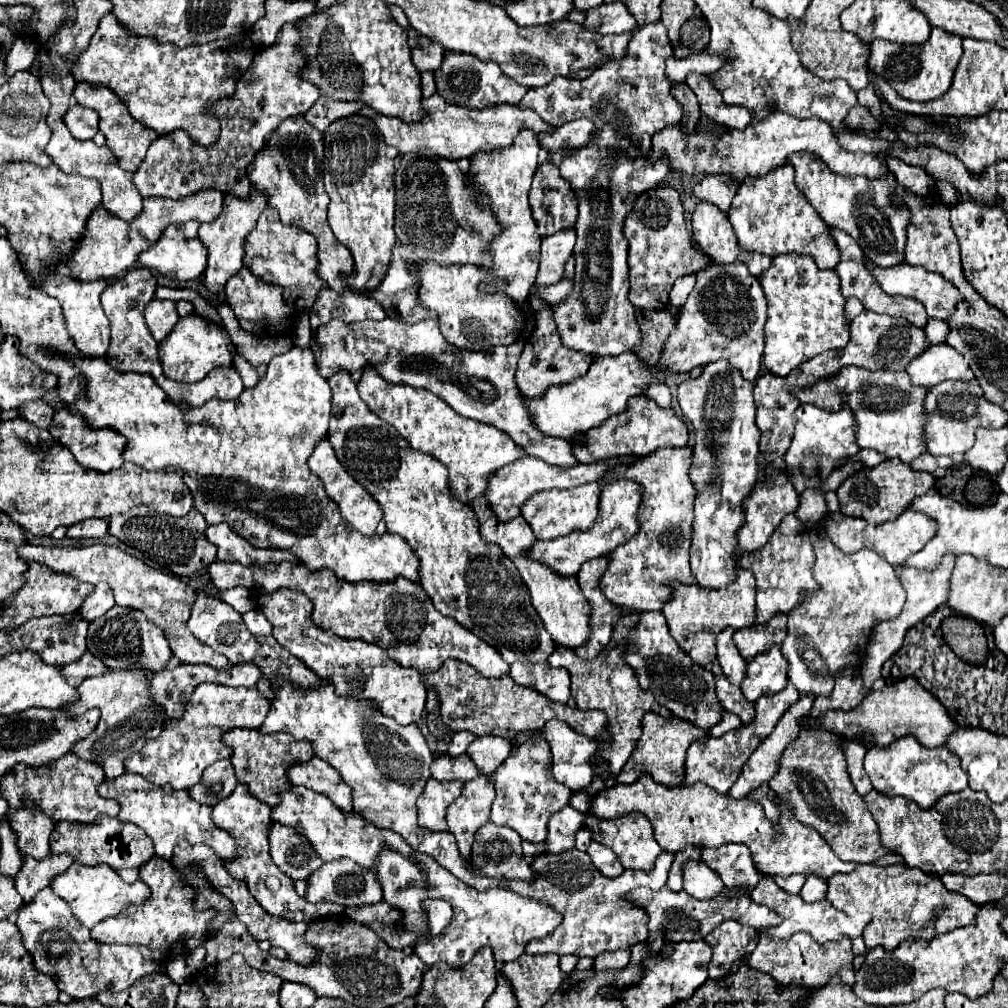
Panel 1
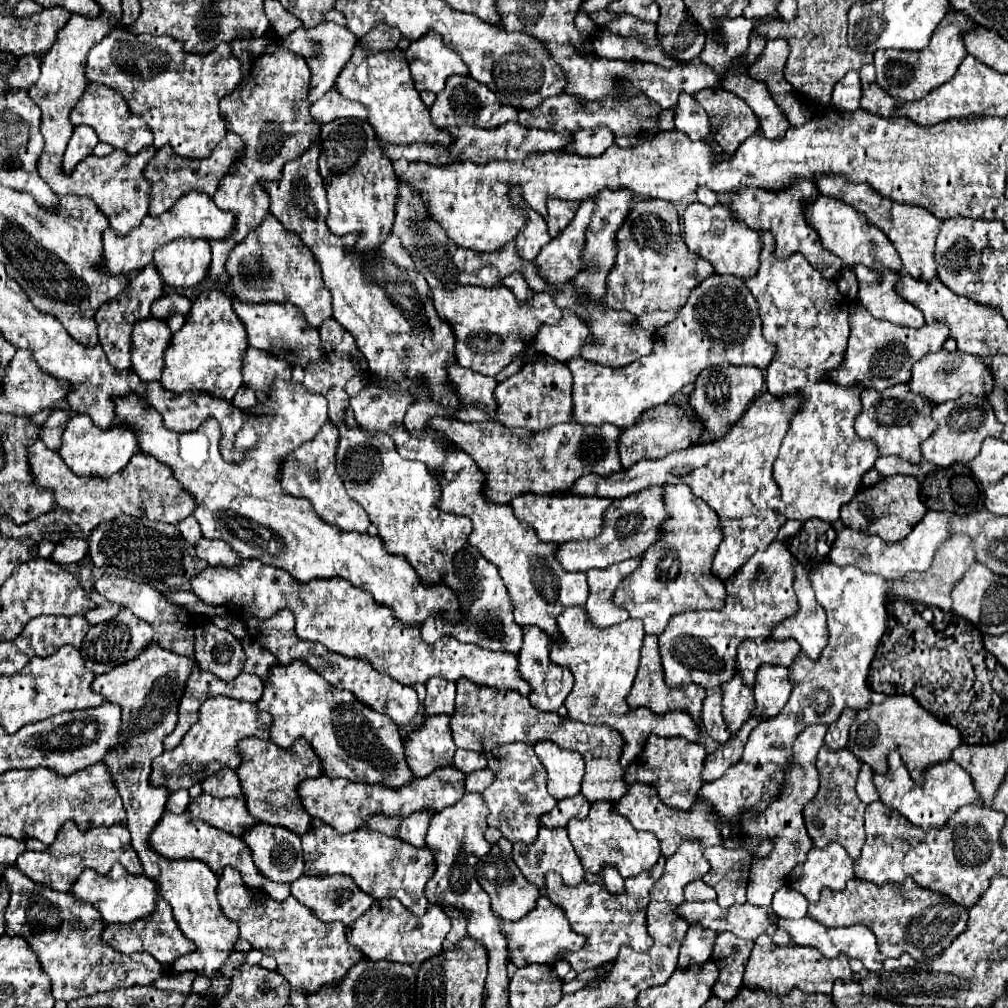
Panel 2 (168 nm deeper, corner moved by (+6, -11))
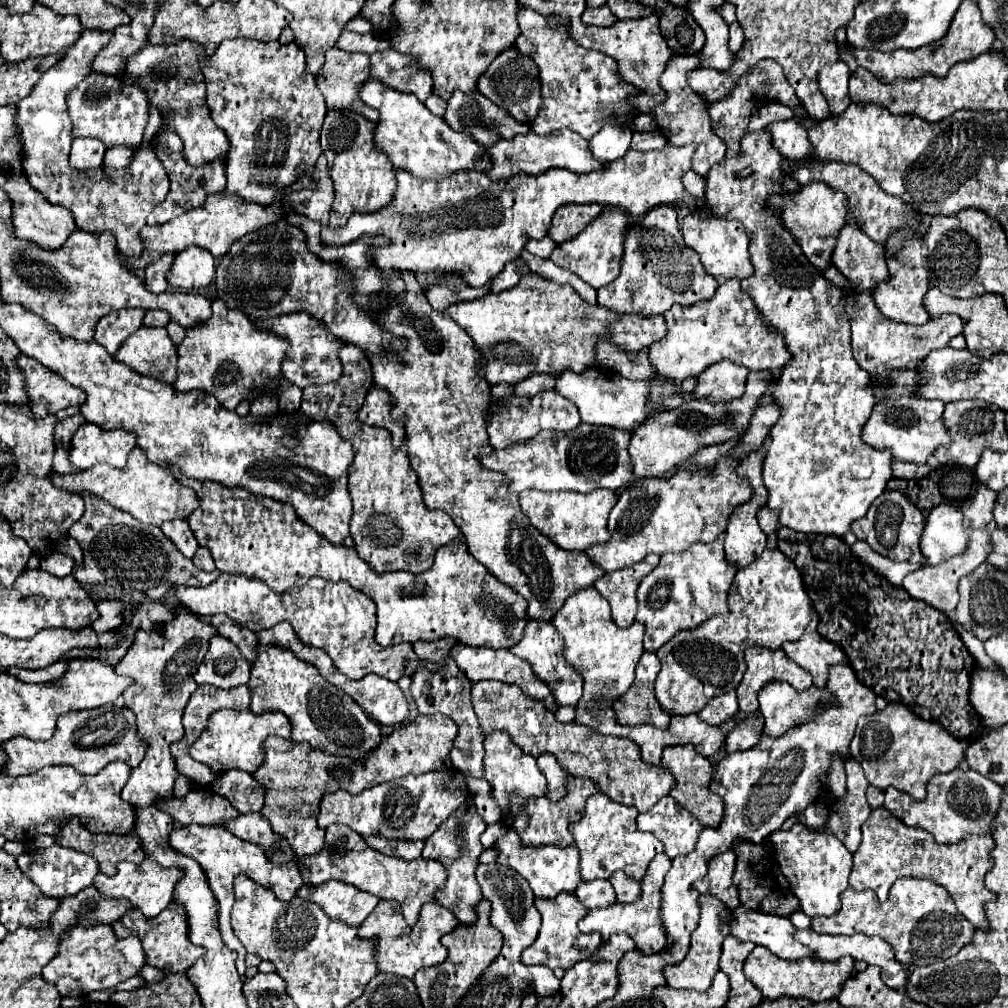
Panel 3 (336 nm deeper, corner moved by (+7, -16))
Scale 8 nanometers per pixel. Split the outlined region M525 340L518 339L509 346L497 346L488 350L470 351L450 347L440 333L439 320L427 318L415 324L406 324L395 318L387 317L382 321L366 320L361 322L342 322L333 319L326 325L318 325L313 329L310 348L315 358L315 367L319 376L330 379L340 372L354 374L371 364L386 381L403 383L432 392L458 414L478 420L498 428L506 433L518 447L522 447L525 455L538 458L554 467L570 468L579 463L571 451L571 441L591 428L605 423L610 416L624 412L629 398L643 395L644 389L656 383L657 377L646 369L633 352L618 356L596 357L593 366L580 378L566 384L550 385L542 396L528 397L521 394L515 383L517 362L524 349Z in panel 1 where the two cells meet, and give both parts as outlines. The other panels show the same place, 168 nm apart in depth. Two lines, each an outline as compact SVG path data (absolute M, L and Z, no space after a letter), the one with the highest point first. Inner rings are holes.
M390 317L382 321L368 319L352 323L333 319L313 329L310 339L315 367L323 379L333 378L340 372L354 374L371 364L386 381L432 392L458 414L498 428L522 447L525 455L554 467L570 468L579 463L572 454L571 441L538 431L519 399L515 375L524 345L525 340L518 339L509 346L480 351L450 347L440 333L439 320L435 318L415 324Z
M626 352L618 356L602 356L596 357L593 366L588 372L580 378L571 380L566 384L550 385L544 391L542 396L528 397L519 393L519 399L523 401L523 407L526 407L528 415L530 415L531 423L542 434L562 438L564 440L573 441L591 428L597 427L605 423L610 416L624 412L628 406L629 398L643 395L644 389L651 383L656 383L657 377L646 369L644 363L639 361L638 356L633 352Z

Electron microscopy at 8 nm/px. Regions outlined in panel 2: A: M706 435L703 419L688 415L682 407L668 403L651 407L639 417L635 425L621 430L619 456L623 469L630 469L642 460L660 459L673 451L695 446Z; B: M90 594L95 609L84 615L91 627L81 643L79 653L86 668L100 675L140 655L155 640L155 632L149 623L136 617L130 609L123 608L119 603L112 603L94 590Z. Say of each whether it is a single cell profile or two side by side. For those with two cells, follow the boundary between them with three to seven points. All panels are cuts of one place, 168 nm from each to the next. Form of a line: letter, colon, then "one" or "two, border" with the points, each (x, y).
A: one
B: two, border (123, 608), (112, 618), (91, 626)

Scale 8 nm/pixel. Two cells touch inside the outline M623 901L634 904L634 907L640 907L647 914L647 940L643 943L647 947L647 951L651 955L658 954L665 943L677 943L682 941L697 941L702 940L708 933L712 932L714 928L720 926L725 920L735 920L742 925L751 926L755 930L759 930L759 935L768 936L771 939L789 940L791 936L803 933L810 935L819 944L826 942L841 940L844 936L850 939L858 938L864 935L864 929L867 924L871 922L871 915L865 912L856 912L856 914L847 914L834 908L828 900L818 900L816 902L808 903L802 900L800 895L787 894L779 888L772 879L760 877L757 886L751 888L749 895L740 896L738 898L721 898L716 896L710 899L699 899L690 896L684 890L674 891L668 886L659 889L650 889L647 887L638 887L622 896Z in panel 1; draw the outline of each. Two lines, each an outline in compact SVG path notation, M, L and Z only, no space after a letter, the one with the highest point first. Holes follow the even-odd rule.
M767 876L760 877L757 886L751 888L749 899L756 904L770 908L781 917L778 925L759 930L759 935L768 936L771 939L789 940L791 936L803 933L810 935L811 939L814 939L819 944L825 944L826 942L841 940L844 936L848 936L850 939L863 936L865 927L871 922L871 915L865 912L856 912L856 914L841 912L825 899L812 903L804 902L800 895L783 892L782 888L779 888Z
M664 885L659 889L638 887L623 895L622 899L646 911L648 937L643 945L651 955L660 953L665 943L702 940L725 920L735 920L755 930L771 928L781 921L779 914L764 905L752 902L749 895L732 899L721 898L721 896L699 899L690 896L684 890L674 891Z

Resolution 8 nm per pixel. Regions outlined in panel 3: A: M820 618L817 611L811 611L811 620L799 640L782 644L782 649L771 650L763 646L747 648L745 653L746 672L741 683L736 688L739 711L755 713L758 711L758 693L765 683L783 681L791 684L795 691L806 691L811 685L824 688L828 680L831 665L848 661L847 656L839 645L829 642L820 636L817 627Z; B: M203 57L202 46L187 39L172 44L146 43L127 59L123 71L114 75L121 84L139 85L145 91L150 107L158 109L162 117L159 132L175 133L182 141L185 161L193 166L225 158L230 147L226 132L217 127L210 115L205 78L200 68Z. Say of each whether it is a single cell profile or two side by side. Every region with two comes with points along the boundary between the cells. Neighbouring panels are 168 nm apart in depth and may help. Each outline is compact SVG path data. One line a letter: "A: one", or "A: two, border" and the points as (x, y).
A: two, border (783, 649), (789, 658), (793, 659), (810, 674), (813, 684)
B: one

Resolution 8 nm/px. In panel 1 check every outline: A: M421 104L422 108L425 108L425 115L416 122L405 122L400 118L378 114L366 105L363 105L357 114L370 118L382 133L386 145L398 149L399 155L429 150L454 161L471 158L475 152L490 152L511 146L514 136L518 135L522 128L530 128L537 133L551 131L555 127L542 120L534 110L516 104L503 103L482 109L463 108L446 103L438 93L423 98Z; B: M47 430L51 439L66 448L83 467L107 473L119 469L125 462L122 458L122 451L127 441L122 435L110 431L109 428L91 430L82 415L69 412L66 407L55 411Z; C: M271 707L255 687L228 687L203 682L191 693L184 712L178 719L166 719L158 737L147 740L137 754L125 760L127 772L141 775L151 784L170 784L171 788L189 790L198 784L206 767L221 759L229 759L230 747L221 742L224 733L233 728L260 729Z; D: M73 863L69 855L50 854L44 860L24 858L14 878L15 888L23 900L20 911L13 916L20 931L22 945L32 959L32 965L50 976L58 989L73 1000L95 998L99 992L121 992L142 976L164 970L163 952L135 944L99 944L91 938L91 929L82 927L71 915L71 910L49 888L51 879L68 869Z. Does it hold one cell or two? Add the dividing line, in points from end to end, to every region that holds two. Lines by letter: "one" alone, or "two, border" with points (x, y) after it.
A: one
B: one
C: one
D: two, border (48, 887), (44, 887), (30, 903), (22, 906)

